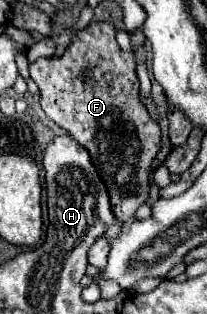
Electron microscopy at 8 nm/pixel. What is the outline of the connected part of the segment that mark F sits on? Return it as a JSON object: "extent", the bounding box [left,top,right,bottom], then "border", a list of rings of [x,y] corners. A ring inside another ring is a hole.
{"extent":[30,17,160,225],"border":[[[112,17],[104,21],[92,21],[84,31],[74,35],[62,57],[40,57],[38,61],[34,61],[30,65],[30,77],[40,89],[40,107],[44,109],[44,113],[88,149],[92,163],[96,165],[96,171],[108,189],[116,221],[130,225],[136,221],[136,209],[144,205],[150,195],[150,165],[160,147],[160,127],[150,117],[148,109],[138,101],[140,83],[136,75],[136,61],[132,53],[120,49],[116,31],[118,29]],[[84,69],[90,69],[92,81],[82,81],[78,77]]]}

